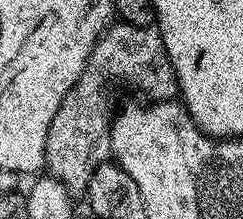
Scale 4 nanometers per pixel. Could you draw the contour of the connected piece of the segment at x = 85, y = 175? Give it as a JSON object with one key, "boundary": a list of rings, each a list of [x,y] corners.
{"boundary":[[[125,23],[111,24],[98,38],[88,63],[78,82],[68,91],[60,111],[52,119],[46,140],[46,164],[49,176],[64,183],[71,194],[78,195],[85,190],[96,167],[107,164],[111,156],[110,127],[112,109],[106,98],[106,84],[109,81],[123,81],[126,85],[139,85],[150,93],[151,102],[165,101],[179,96],[176,71],[168,59],[164,39],[154,27],[136,27]]]}

